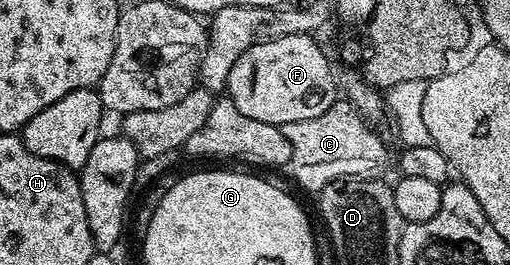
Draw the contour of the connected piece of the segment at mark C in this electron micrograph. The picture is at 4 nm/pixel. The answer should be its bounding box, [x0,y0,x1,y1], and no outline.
[280,99,386,187]

